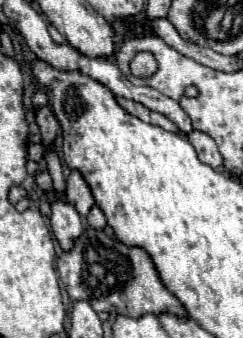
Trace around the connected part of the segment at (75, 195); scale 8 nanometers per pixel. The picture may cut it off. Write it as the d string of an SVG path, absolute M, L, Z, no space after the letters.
M72 170L68 180L66 180L66 192L64 198L68 202L72 202L72 206L76 206L76 210L80 212L80 216L86 216L90 212L90 208L94 206L94 196L90 192L88 182L84 180L80 170Z

